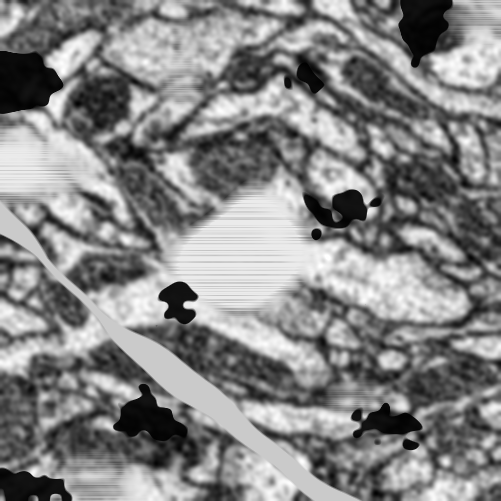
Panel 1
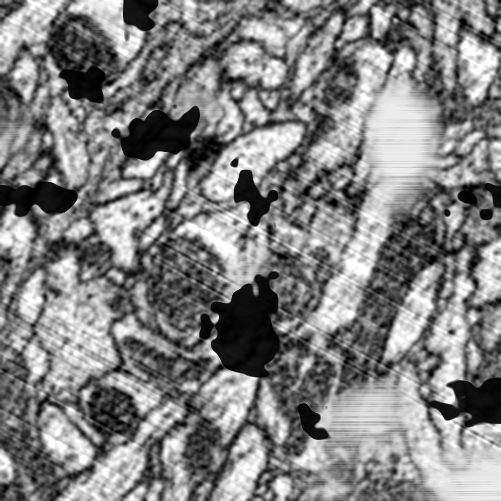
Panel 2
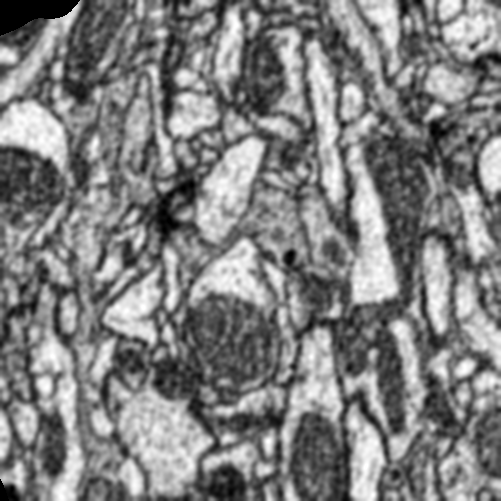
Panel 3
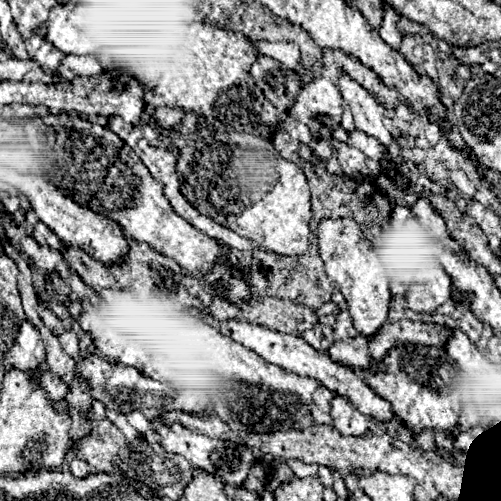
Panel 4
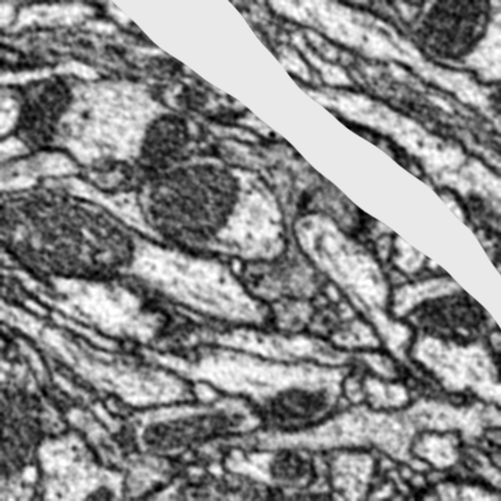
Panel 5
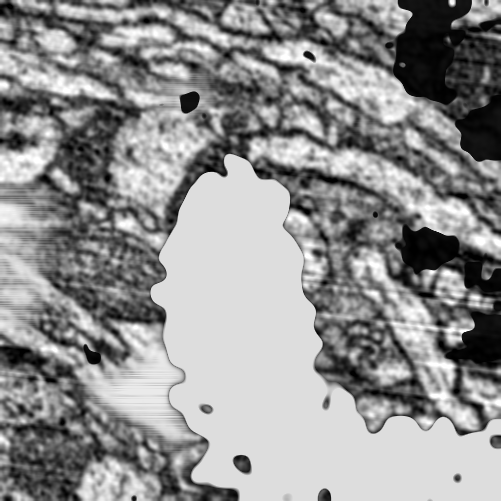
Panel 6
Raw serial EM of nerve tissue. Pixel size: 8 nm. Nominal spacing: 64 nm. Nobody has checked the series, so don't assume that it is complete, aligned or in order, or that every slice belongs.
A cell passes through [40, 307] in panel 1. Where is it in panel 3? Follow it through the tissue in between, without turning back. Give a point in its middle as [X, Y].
[409, 499]

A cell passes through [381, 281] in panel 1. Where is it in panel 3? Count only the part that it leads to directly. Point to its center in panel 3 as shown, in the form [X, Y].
[274, 74]

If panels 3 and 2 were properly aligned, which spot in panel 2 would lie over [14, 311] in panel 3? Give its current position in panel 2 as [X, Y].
[12, 162]

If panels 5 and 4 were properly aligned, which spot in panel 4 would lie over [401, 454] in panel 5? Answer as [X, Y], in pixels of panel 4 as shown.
[346, 483]

